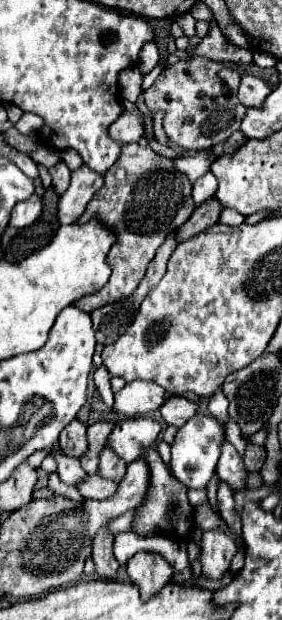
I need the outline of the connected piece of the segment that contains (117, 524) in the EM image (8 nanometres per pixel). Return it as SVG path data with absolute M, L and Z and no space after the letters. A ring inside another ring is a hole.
M136 509L113 519L112 523L109 523L109 529L114 534L130 531L130 529L134 529L134 519L136 519Z

